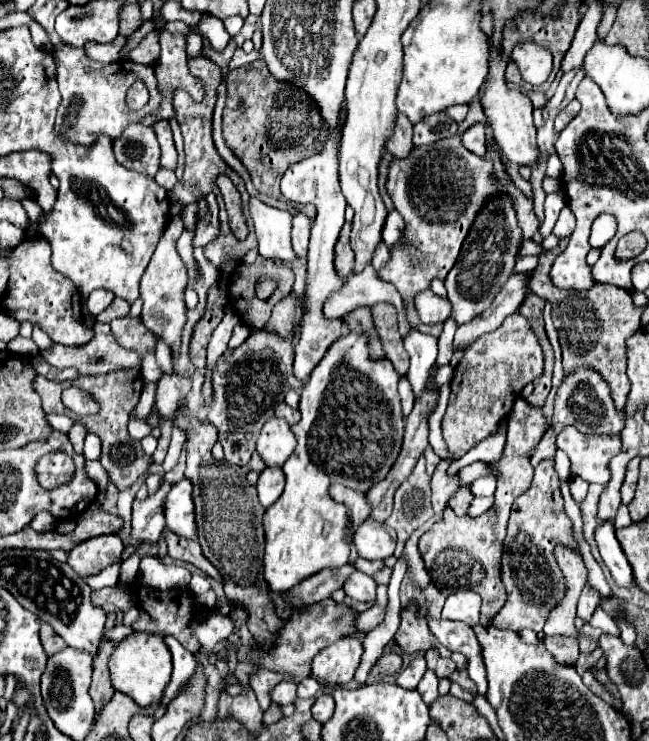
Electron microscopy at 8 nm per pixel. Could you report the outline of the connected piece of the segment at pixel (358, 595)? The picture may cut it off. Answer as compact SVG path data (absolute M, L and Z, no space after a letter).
M352 573L352 577L348 577L348 581L344 583L344 591L352 601L362 601L362 603L370 603L376 599L376 583L370 575L366 573Z

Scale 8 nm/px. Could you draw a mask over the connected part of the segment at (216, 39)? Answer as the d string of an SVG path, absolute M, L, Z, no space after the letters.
M208 13L202 15L202 21L198 23L198 29L210 41L214 51L222 51L230 41L228 31L224 29L224 23L218 17L210 17Z

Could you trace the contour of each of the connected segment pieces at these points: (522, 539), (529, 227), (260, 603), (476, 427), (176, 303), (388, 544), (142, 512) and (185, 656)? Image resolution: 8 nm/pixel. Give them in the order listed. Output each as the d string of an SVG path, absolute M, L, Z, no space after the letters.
M546 459L534 469L532 487L522 493L512 505L500 567L502 583L508 591L508 601L492 619L494 627L510 629L516 633L520 633L524 627L536 633L542 631L552 605L556 605L566 593L566 579L552 553L556 543L564 543L574 549L578 547L572 537L572 523L564 513L564 501L560 493L560 481L554 471L554 461Z
M458 135L436 141L428 147L414 147L408 159L394 159L390 165L386 189L396 205L396 211L406 221L404 233L410 247L398 245L396 249L392 249L392 259L380 271L380 277L384 281L392 281L392 285L396 285L400 295L408 301L408 321L422 333L440 337L442 325L424 325L416 313L414 297L430 289L430 283L434 279L446 279L460 253L460 241L464 241L472 225L472 217L476 217L480 205L484 205L488 197L494 197L500 191L512 193L512 197L516 197L516 213L520 217L520 227L526 239L530 239L540 227L540 219L532 209L532 201L524 193L520 193L520 189L496 183L490 171L490 161L464 149Z
M182 403L180 409L176 411L174 419L176 425L180 425L182 429L188 431L188 467L186 467L186 477L192 479L194 483L194 501L196 501L196 523L198 523L198 537L200 537L200 545L202 545L202 553L204 557L222 571L224 577L224 593L230 601L236 601L238 605L242 605L248 611L248 629L254 635L254 639L258 643L262 643L264 647L270 647L270 643L276 637L276 631L280 629L280 617L276 615L276 607L274 601L270 599L270 587L264 579L262 573L262 551L264 551L264 531L262 531L262 515L264 515L264 507L258 505L258 497L256 497L256 489L252 485L248 485L246 481L246 473L244 477L240 477L240 473L236 473L234 467L230 465L222 465L212 457L212 445L218 441L218 431L214 425L204 425L196 419L192 419L188 413L182 411Z
M514 313L508 321L504 321L504 325L500 325L500 329L486 333L480 341L472 343L454 369L452 395L446 415L442 417L442 435L450 455L460 459L482 439L494 435L502 421L510 417L522 389L532 383L542 369L544 361L540 343L530 323L520 313Z
M180 211L178 215L170 217L168 229L164 231L164 237L160 239L160 243L140 279L140 297L144 301L142 323L146 329L150 329L152 333L156 333L164 339L164 343L170 347L174 359L180 357L180 339L182 339L182 329L186 325L186 311L188 311L186 303L184 303L188 275L186 275L186 267L176 251L176 241L182 231L184 231L184 215Z
M366 519L354 533L354 545L362 559L386 559L396 549L396 533L374 519Z
M162 481L162 487L152 497L148 497L144 501L134 501L134 507L132 507L132 539L126 541L124 559L134 553L134 547L138 543L158 541L160 533L166 527L164 499L172 487L174 487L174 483Z
M164 636L164 642L168 645L172 655L172 681L168 683L166 689L166 697L164 697L164 705L160 709L156 709L154 717L162 717L166 705L170 703L170 699L174 699L174 695L178 693L178 689L188 681L188 677L194 673L196 668L196 660L194 654L186 650L178 640L172 636Z

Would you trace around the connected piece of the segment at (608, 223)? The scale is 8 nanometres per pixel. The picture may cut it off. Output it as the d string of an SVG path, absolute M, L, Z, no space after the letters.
M600 215L592 223L590 245L592 247L604 247L614 235L616 235L616 219L612 219L612 215Z

